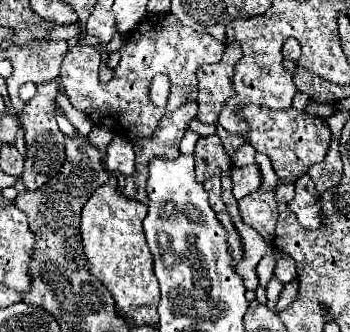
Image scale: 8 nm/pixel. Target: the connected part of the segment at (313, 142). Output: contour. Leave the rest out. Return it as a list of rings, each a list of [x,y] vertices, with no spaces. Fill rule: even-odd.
[[[241,105],[237,117],[239,115],[249,123],[249,131],[243,135],[245,141],[253,145],[257,151],[269,155],[280,179],[291,179],[306,174],[309,167],[323,161],[329,151],[331,131],[327,121],[321,121],[311,115],[303,115],[297,109],[273,111],[259,105]]]

